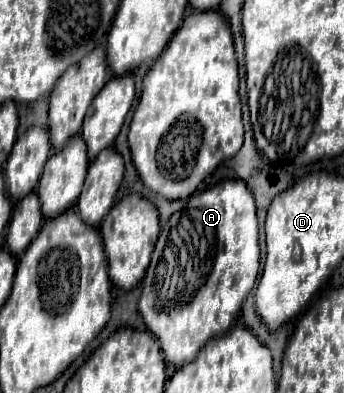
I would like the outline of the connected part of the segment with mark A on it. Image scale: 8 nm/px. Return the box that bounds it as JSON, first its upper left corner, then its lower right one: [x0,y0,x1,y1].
[140,179,260,367]

